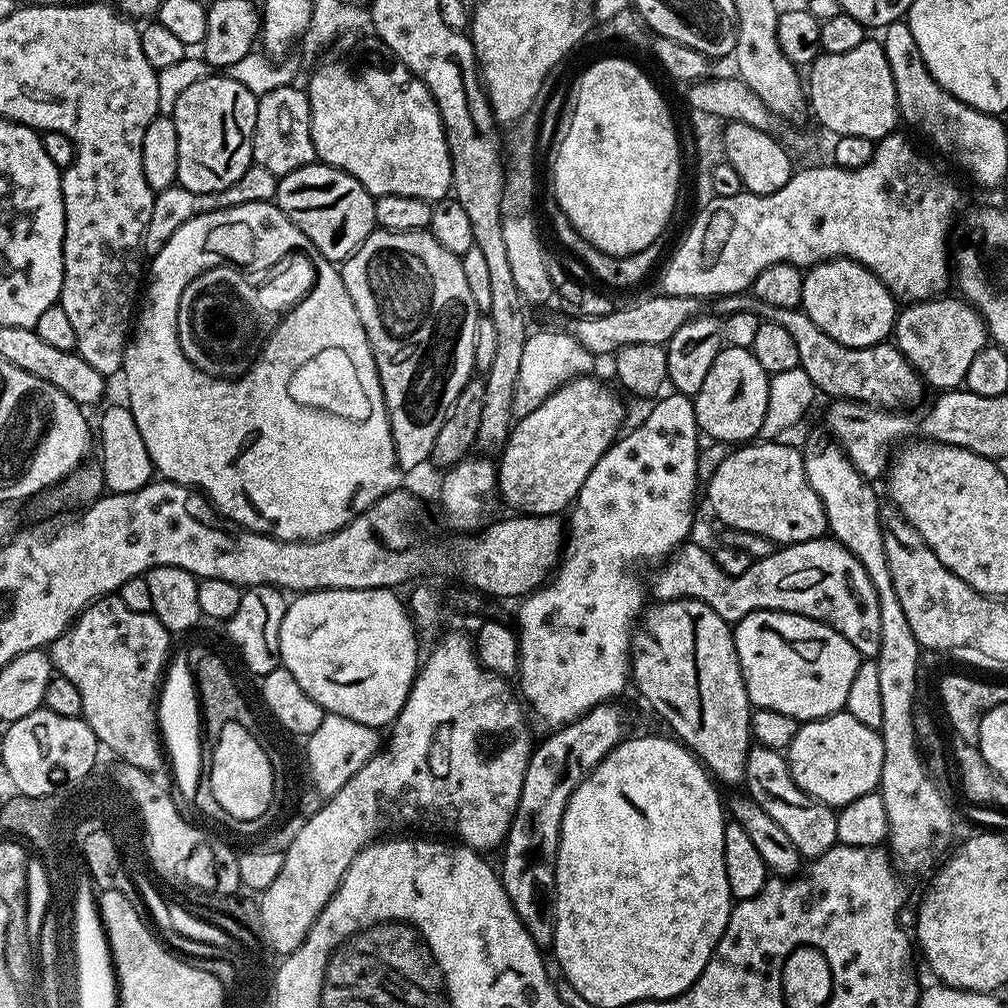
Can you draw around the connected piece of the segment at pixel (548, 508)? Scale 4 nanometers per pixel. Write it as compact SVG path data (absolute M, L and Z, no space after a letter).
M589 374L563 384L538 410L519 417L512 425L512 433L498 456L498 492L517 513L533 516L556 516L575 501L590 470L606 454L610 444L616 443L624 424L624 404L603 384Z

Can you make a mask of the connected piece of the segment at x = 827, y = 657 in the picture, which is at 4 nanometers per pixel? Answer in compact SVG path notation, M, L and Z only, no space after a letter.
M761 610L742 617L735 625L734 635L749 705L793 716L797 722L833 716L847 705L850 682L854 682L854 674L858 674L862 657L859 650L846 637L835 632L829 624L793 612Z

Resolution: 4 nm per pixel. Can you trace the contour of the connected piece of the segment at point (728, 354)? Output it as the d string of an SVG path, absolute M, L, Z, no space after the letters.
M721 347L720 353L714 358L710 370L706 374L706 382L702 382L702 390L694 397L696 405L696 427L705 437L713 436L728 446L740 446L752 442L760 436L762 418L766 418L766 402L770 398L768 382L770 373L762 370L758 358L747 348Z

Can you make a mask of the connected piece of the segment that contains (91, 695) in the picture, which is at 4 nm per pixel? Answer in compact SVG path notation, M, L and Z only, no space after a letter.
M119 595L102 596L85 608L83 612L77 616L74 623L68 625L67 631L62 633L58 639L50 645L50 659L52 667L57 673L66 678L70 678L70 682L74 682L74 686L78 686L78 694L82 694L82 719L88 723L90 730L94 730L96 739L100 741L105 749L109 748L123 763L137 767L138 770L149 772L151 774L158 773L160 767L165 767L166 756L162 751L162 737L158 731L158 689L162 684L162 677L166 672L166 665L169 663L168 656L168 639L170 633L167 628L162 626L162 622L152 612L135 612L130 610L130 606L126 606L126 602L120 600Z

